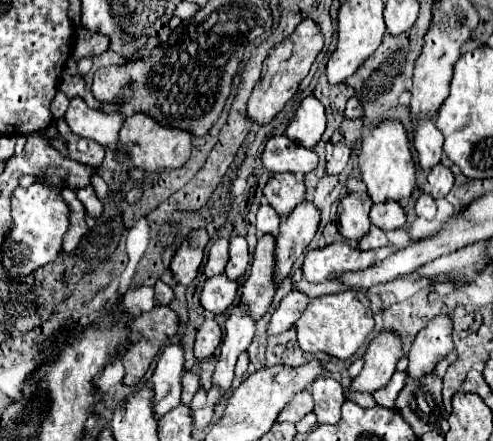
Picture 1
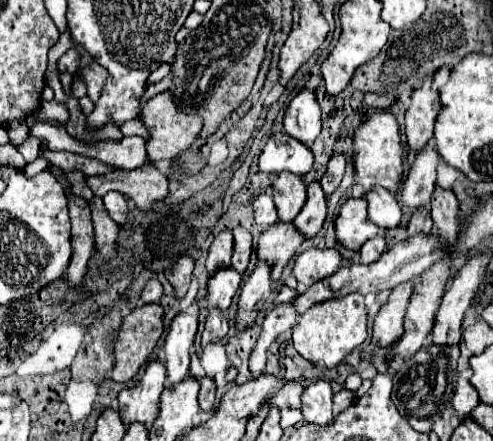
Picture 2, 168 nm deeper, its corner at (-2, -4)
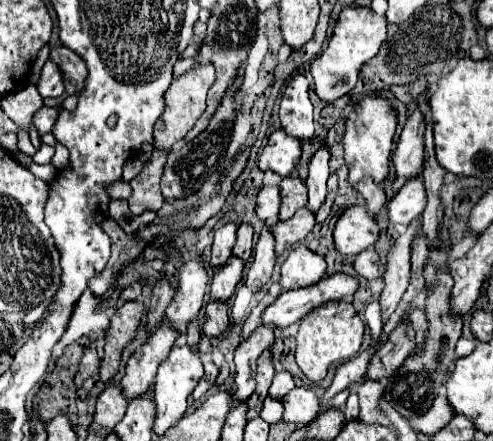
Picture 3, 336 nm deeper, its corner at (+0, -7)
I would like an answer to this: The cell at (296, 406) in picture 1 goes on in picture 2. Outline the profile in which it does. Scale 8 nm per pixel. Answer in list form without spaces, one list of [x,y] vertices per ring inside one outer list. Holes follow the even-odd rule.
[[[288,381],[272,399],[272,405],[278,409],[300,409],[302,407],[304,387],[296,381]]]

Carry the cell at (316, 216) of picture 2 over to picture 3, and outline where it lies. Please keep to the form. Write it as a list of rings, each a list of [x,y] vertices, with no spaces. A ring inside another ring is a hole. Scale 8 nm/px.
[[[326,140],[322,142],[322,146],[316,150],[316,154],[310,160],[310,172],[306,178],[306,186],[308,186],[308,208],[312,212],[316,212],[326,196],[326,180],[330,176],[330,146],[326,144]]]

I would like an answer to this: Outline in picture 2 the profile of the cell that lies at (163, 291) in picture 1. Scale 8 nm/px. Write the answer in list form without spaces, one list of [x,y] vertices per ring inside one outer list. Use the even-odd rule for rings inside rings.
[[[150,279],[148,283],[146,283],[146,287],[144,287],[144,291],[142,291],[142,301],[144,303],[158,303],[160,301],[160,297],[162,297],[162,283],[158,281],[158,279]]]

